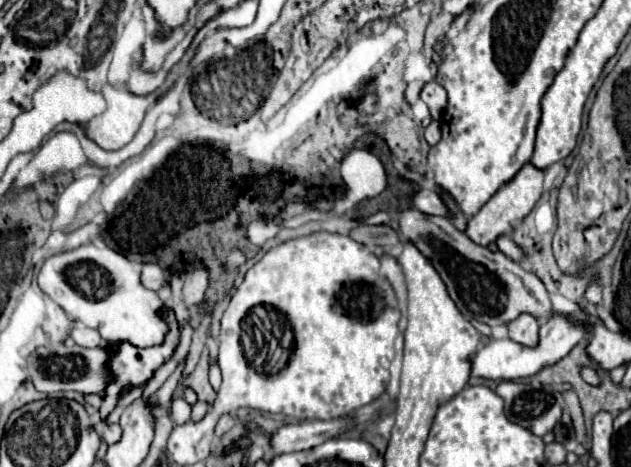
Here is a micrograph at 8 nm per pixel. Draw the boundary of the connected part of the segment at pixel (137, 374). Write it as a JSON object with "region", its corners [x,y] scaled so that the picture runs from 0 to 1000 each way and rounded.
{"region":[[[266,666],[266,696],[269,696],[266,726],[254,743],[219,747],[219,743],[209,743],[206,734],[181,739],[184,769],[177,769],[177,829],[171,829],[171,846],[165,846],[162,854],[162,872],[158,872],[162,897],[168,897],[184,872],[197,820],[209,820],[216,829],[228,824],[244,803],[244,794],[260,773],[269,769],[276,743],[282,739],[282,722],[285,722],[282,692],[273,666]]]}

